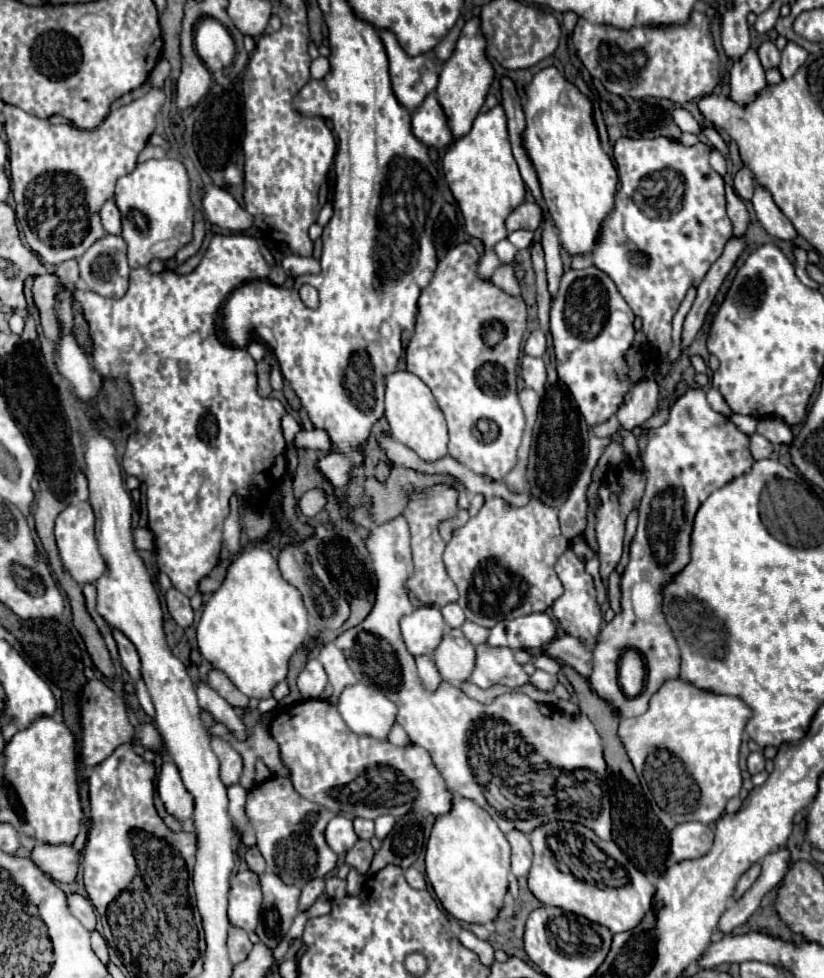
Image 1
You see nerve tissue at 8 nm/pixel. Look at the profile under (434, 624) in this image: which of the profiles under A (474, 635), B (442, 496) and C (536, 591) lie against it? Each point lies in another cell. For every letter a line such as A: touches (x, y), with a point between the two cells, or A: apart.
A: apart
B: touches (430, 605)
C: apart

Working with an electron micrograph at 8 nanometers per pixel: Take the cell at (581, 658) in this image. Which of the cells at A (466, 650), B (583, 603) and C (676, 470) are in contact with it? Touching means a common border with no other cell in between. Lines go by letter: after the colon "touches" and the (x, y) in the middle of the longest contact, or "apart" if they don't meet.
A: apart
B: touches (579, 641)
C: touches (591, 665)

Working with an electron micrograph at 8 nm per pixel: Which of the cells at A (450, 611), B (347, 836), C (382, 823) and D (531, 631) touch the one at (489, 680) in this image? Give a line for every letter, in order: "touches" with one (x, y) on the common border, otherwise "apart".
A: apart
B: apart
C: apart
D: touches (500, 646)

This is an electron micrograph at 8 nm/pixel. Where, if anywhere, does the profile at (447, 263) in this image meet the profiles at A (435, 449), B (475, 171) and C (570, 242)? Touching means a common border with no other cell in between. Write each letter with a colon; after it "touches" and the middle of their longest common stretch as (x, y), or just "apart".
A: touches (436, 402)
B: touches (478, 270)
C: apart

